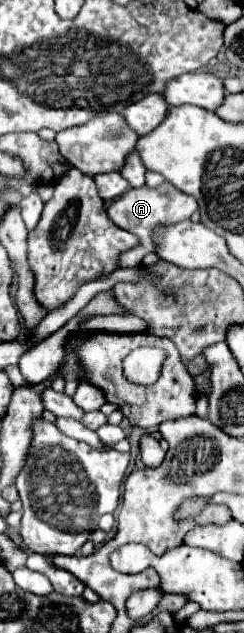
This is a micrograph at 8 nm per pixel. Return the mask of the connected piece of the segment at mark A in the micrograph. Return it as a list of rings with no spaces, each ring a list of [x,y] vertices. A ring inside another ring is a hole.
[[[161,183],[159,187],[151,189],[151,187],[139,187],[139,189],[129,189],[127,193],[123,193],[119,199],[115,199],[109,209],[107,215],[109,219],[121,227],[127,229],[131,233],[135,233],[139,237],[139,247],[135,247],[133,251],[123,253],[123,257],[119,259],[121,267],[137,267],[141,265],[141,259],[149,253],[149,231],[153,231],[157,225],[171,225],[171,223],[179,223],[191,217],[191,213],[197,211],[197,201],[195,197],[179,191],[177,187],[173,187],[171,183]]]

